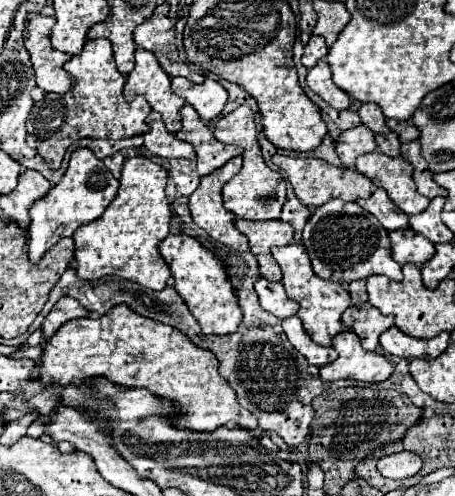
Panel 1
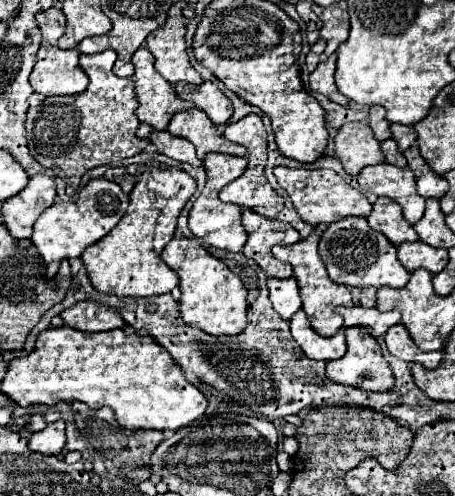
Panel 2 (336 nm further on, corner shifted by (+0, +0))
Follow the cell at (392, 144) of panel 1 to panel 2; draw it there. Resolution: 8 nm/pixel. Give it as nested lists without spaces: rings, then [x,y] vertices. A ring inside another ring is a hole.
[[[395,139],[381,141],[381,149],[383,149],[383,155],[385,155],[385,161],[387,161],[387,163],[397,165],[397,167],[407,167],[407,161],[405,161],[405,157],[401,155]]]

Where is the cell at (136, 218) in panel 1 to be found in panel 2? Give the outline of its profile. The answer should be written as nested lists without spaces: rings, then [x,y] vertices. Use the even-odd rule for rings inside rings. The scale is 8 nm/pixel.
[[[169,167],[157,173],[143,173],[129,195],[131,201],[123,219],[107,237],[87,247],[81,255],[91,285],[101,293],[117,293],[119,297],[153,297],[177,287],[177,273],[161,261],[161,251],[173,239],[177,217],[195,187],[195,179],[181,169]]]

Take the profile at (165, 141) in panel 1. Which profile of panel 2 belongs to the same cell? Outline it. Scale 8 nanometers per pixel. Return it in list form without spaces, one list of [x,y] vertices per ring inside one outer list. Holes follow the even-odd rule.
[[[151,131],[149,135],[149,141],[157,147],[159,153],[175,159],[175,161],[181,161],[181,163],[191,163],[191,165],[201,165],[201,161],[197,159],[195,155],[195,147],[193,143],[181,139],[181,137],[175,137],[171,135],[169,131]]]

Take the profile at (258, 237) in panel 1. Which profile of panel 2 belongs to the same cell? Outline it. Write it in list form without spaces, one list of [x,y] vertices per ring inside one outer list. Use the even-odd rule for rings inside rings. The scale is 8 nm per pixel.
[[[243,209],[243,227],[249,235],[243,253],[257,261],[257,265],[265,271],[267,277],[287,279],[293,275],[291,267],[287,263],[279,263],[271,255],[273,245],[293,245],[299,241],[299,233],[289,225],[281,223],[277,219],[269,219],[263,215],[257,215],[251,209]]]

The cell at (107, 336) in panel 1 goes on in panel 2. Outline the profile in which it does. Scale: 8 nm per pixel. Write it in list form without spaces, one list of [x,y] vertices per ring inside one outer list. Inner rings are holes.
[[[69,325],[45,329],[37,335],[35,349],[9,363],[1,391],[17,405],[53,405],[57,401],[81,401],[91,409],[111,407],[121,427],[177,431],[207,409],[207,397],[193,387],[169,351],[155,345],[151,335],[125,335],[123,329],[81,333]]]

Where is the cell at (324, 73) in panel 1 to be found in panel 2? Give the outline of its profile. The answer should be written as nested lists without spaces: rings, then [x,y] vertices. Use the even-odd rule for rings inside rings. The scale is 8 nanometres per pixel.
[[[335,53],[331,57],[323,59],[317,65],[317,69],[309,75],[309,85],[311,85],[311,89],[315,93],[321,93],[327,99],[331,99],[331,101],[347,107],[349,105],[349,99],[339,93],[339,89],[335,85],[335,79],[333,79],[333,75],[335,75],[335,61],[337,61],[337,55]]]

